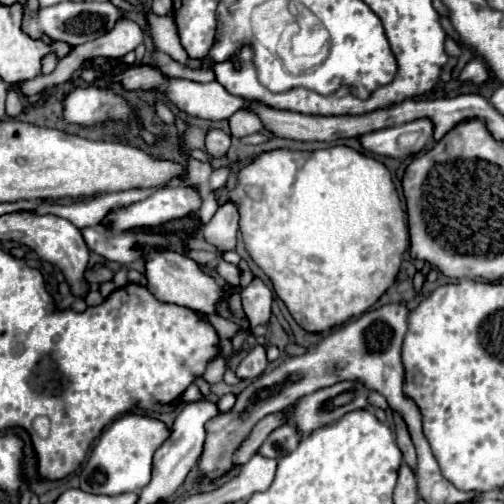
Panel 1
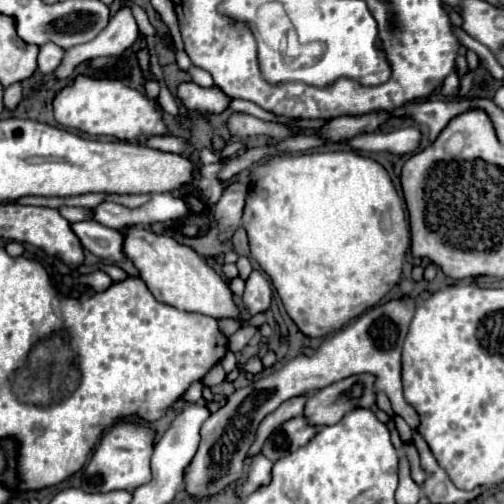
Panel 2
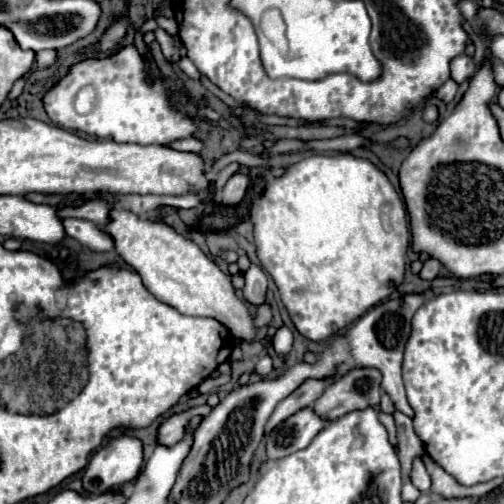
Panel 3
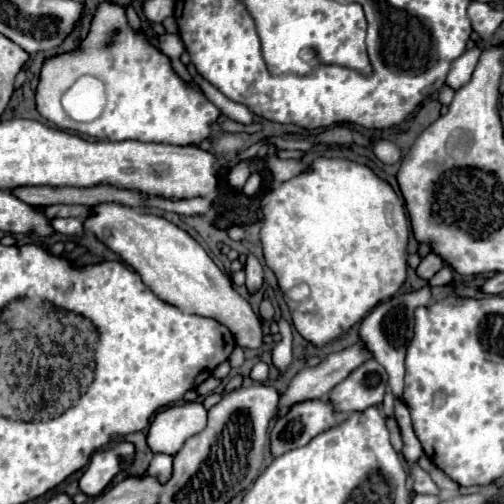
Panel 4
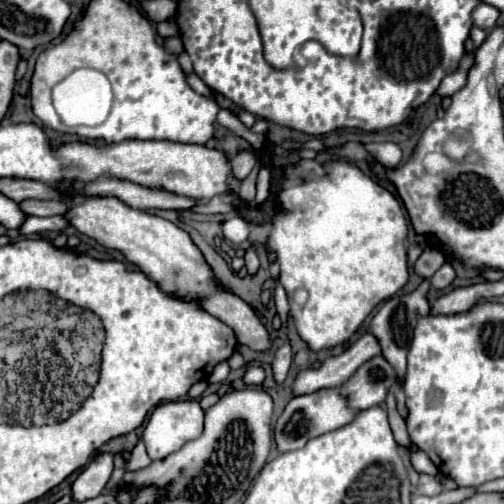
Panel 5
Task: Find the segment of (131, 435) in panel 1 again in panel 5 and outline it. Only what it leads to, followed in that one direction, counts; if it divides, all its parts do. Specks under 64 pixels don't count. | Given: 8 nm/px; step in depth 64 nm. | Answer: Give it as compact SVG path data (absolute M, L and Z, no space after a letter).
M110 453L96 454L92 462L80 472L72 484L74 500L88 500L102 494L108 478L114 470L114 456Z

